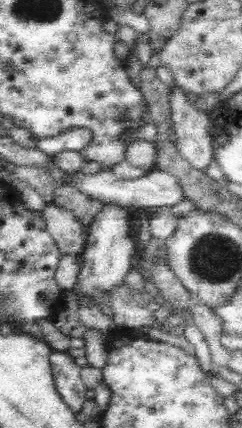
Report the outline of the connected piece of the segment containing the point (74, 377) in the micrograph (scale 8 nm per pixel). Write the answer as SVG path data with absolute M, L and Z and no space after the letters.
M53 350L48 355L50 370L56 391L64 400L64 403L74 412L81 411L84 401L86 401L87 388L80 377L81 367L76 364L72 356L66 351Z

